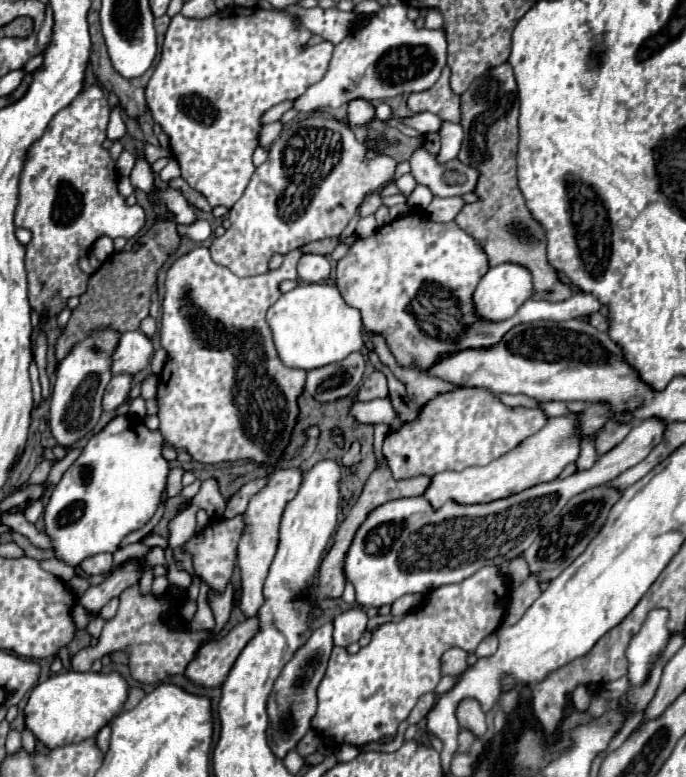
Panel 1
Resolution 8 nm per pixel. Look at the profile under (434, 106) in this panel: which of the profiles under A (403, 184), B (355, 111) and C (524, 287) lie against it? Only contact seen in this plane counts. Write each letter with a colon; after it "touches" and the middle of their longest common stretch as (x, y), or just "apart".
A: apart
B: apart
C: apart

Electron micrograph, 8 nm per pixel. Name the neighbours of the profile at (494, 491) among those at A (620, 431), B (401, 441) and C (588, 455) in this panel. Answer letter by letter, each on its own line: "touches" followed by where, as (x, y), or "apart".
A: touches (612, 421)
B: touches (496, 458)
C: touches (580, 445)

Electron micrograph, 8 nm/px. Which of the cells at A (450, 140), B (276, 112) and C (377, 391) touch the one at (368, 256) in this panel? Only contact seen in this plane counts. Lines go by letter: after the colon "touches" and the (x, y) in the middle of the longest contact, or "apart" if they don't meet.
A: apart
B: apart
C: apart

